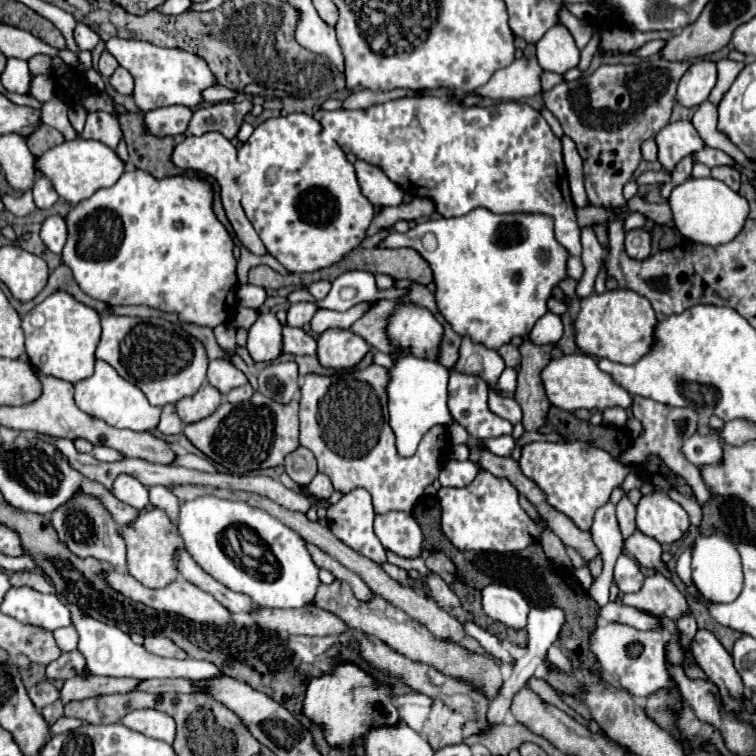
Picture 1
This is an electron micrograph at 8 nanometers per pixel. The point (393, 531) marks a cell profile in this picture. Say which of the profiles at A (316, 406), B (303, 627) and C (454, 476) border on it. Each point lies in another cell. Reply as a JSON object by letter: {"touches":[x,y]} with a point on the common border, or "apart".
{"A":{"touches":[394,510]},"B":"apart","C":"apart"}

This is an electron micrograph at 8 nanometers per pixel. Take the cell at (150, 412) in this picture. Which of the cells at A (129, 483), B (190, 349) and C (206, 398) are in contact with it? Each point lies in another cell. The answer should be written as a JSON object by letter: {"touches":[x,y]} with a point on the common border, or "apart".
{"A":"apart","B":{"touches":[130,382]},"C":"apart"}

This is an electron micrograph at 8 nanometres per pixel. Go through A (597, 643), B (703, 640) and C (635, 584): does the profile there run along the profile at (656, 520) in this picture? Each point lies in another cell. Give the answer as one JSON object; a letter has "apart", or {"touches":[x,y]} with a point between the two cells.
{"A":"apart","B":"apart","C":"apart"}

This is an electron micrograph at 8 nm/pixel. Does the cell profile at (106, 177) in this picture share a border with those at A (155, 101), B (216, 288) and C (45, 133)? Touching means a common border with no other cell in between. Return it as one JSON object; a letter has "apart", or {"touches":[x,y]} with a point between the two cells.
{"A":"apart","B":{"touches":[99,189]},"C":{"touches":[51,147]}}

